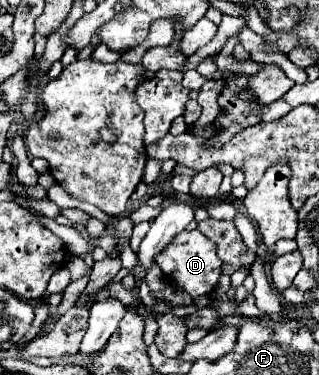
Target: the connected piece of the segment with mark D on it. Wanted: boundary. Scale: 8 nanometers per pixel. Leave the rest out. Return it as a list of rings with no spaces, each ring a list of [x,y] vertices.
[[[183,230],[181,234],[177,234],[173,238],[171,244],[167,244],[155,258],[155,262],[159,264],[159,268],[163,270],[163,274],[177,284],[179,288],[183,288],[185,292],[189,292],[191,296],[205,296],[211,294],[219,282],[221,276],[221,260],[217,258],[217,248],[213,246],[213,242],[209,242],[199,230]]]

